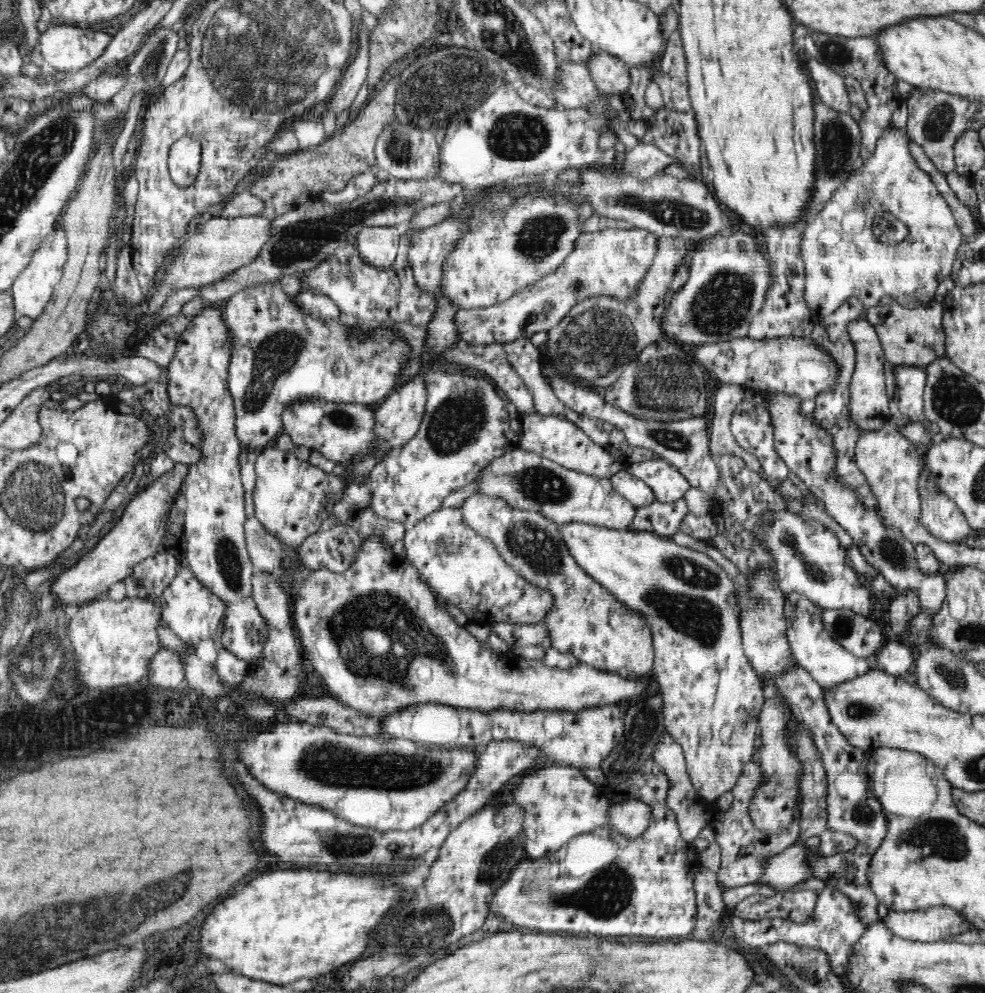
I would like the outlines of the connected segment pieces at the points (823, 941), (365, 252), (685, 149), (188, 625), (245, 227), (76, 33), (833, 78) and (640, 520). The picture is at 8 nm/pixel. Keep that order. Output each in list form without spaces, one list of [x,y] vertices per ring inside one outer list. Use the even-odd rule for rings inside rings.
[[[825,888],[818,892],[818,900],[815,904],[814,914],[810,921],[798,925],[790,919],[765,918],[757,922],[742,921],[733,916],[730,918],[732,932],[735,938],[740,938],[748,948],[760,951],[768,944],[774,942],[789,942],[798,946],[811,946],[825,950],[828,955],[831,972],[841,976],[847,971],[848,959],[851,955],[851,946],[862,936],[863,930],[867,927],[856,915],[855,906],[852,905],[850,897],[839,891],[831,892],[831,888]]]
[[[366,226],[354,239],[361,257],[375,267],[391,267],[399,253],[400,232],[394,226]]]
[[[664,106],[645,121],[647,130],[640,142],[656,145],[685,164],[691,178],[701,175],[700,137],[694,112],[678,112]]]
[[[180,567],[172,582],[163,590],[157,600],[162,621],[177,634],[184,642],[198,647],[203,640],[214,638],[219,633],[226,605],[218,595],[211,593],[191,571],[190,568]]]
[[[261,215],[234,218],[206,217],[198,221],[195,227],[196,232],[192,232],[192,236],[188,236],[188,240],[170,258],[170,264],[164,266],[164,274],[154,288],[152,300],[147,299],[149,312],[154,315],[159,308],[163,307],[164,300],[172,290],[190,286],[199,288],[212,284],[226,278],[241,266],[251,263],[271,235],[271,220]]]
[[[50,26],[40,34],[39,48],[46,63],[39,67],[39,76],[43,82],[55,83],[50,72],[54,69],[65,73],[76,72],[94,62],[109,46],[111,36],[95,29],[76,28],[75,26]]]
[[[806,56],[805,60],[803,66],[806,67],[806,74],[822,102],[834,110],[850,112],[851,102],[843,76],[810,56]]]
[[[681,499],[672,504],[651,503],[651,506],[636,507],[632,528],[636,531],[651,532],[661,537],[674,536],[680,530],[682,520],[689,514],[687,503]]]

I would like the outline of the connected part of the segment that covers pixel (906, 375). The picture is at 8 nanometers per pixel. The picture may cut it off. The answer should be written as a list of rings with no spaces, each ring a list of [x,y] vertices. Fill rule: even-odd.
[[[894,367],[894,399],[902,414],[909,416],[913,422],[924,422],[924,388],[926,388],[926,372],[920,367]]]

